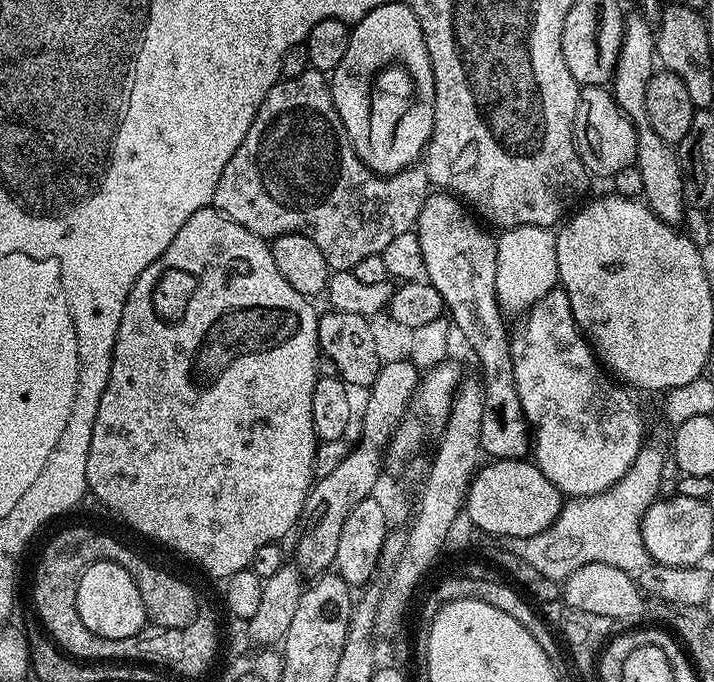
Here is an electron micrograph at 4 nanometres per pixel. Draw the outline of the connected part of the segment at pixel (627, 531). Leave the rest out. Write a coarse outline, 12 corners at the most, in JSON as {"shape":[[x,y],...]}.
{"shape":[[645,443],[602,494],[563,501],[533,536],[505,539],[546,578],[590,562],[638,574],[644,515],[666,452]]}

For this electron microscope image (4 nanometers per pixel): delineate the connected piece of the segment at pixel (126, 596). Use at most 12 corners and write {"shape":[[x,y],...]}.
{"shape":[[99,560],[76,581],[78,618],[105,642],[146,626],[136,579]]}

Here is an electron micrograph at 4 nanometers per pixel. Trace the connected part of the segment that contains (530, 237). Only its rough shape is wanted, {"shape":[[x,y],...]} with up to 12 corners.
{"shape":[[556,232],[499,233],[496,297],[527,312],[559,278]]}

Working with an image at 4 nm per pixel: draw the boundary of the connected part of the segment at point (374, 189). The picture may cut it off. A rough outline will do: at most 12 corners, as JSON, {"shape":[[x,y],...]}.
{"shape":[[329,77],[277,80],[211,207],[332,272],[413,231],[423,163],[379,176]]}

